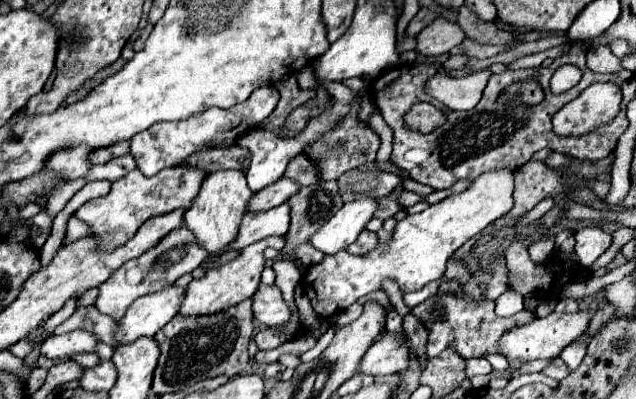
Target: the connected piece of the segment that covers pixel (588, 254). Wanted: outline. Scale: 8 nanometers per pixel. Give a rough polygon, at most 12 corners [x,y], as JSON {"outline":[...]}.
{"outline":[[601,227],[575,233],[575,253],[591,267],[611,245]]}

